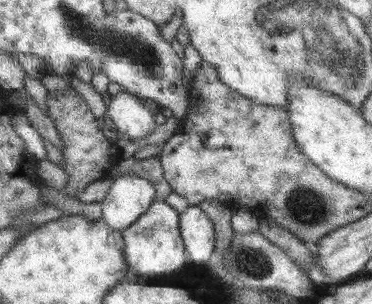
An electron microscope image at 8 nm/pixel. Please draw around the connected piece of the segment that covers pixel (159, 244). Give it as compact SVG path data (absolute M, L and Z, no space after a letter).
M164 199L155 200L151 207L131 227L122 231L126 263L134 274L142 276L158 276L180 270L189 257L179 229L180 213L168 205Z

